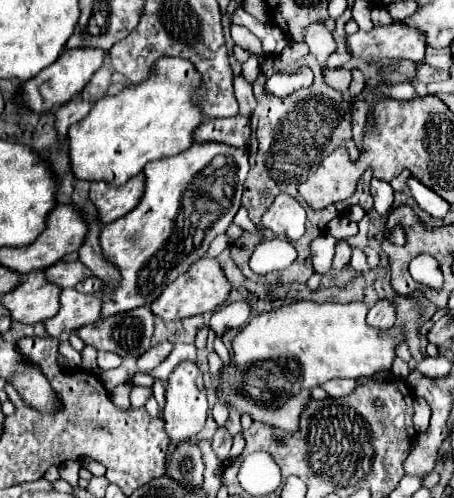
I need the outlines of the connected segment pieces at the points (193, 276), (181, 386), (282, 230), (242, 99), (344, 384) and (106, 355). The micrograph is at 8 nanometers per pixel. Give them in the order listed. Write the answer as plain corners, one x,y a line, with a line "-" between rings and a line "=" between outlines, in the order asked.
201,258
197,260
195,264
191,264
189,272
181,274
177,280
173,280
157,300
151,302
151,312
159,318
163,318
165,322
171,322
171,320
183,320
183,318
189,318
189,316
197,316
197,314
205,314
205,312
213,312
217,310
227,294
231,292
231,284
227,282
219,262
215,258
=
181,362
177,370
169,376
167,384
167,404
163,410
163,420
165,420
165,432
169,436
169,448
173,450
181,442
191,440
201,432
205,426
205,418
209,414
209,404
205,396
205,386
203,386
203,374
193,362
=
279,194
273,206
265,212
263,226
277,236
295,242
305,232
305,208
289,194
=
243,76
235,78
235,96
237,96
237,102
239,102
239,114
251,116
253,110
255,110
255,96
253,96
251,84
=
329,380
323,390
327,390
329,396
345,396
351,394
359,386
357,380
=
99,352
97,354
97,366
99,366
99,370
117,368
119,364
121,364
121,356
117,356
113,352

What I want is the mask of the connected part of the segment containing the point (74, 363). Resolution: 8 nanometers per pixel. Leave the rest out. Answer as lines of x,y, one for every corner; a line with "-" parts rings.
67,342
59,344
59,354
63,354
63,356
65,356
69,369
75,370
80,368
81,353
77,352
77,350
73,350
73,348
71,348

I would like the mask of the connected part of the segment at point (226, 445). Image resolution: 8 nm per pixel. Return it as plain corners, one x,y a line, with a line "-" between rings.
219,428
211,446
213,446
213,450
215,450
215,454
217,454
219,460
227,460
229,450
231,450
231,434
227,430

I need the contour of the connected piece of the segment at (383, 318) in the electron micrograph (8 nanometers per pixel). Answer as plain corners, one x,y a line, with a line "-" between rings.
389,300
377,302
367,314
367,322
369,322
369,326
373,326
377,330
383,330
383,332
385,332
385,328
389,330
395,324
395,304

